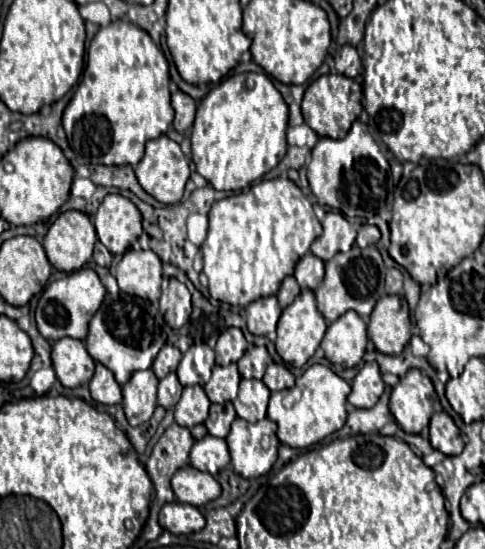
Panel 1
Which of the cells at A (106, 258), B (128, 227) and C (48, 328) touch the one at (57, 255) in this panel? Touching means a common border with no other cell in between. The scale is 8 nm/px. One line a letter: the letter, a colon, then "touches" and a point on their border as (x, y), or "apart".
A: touches (93, 249)
B: touches (94, 228)
C: touches (76, 271)

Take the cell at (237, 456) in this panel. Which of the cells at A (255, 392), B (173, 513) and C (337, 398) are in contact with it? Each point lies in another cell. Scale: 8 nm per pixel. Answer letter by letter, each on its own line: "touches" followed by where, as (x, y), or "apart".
A: touches (250, 421)
B: apart
C: touches (275, 430)

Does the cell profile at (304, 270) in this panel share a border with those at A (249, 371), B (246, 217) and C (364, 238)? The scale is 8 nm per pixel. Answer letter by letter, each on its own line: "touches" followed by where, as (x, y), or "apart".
A: apart
B: touches (299, 260)
C: apart

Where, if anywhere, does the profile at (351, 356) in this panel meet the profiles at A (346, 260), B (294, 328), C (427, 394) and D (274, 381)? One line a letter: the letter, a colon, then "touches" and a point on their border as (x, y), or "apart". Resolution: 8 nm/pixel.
A: touches (348, 311)
B: touches (323, 336)
C: apart
D: apart

